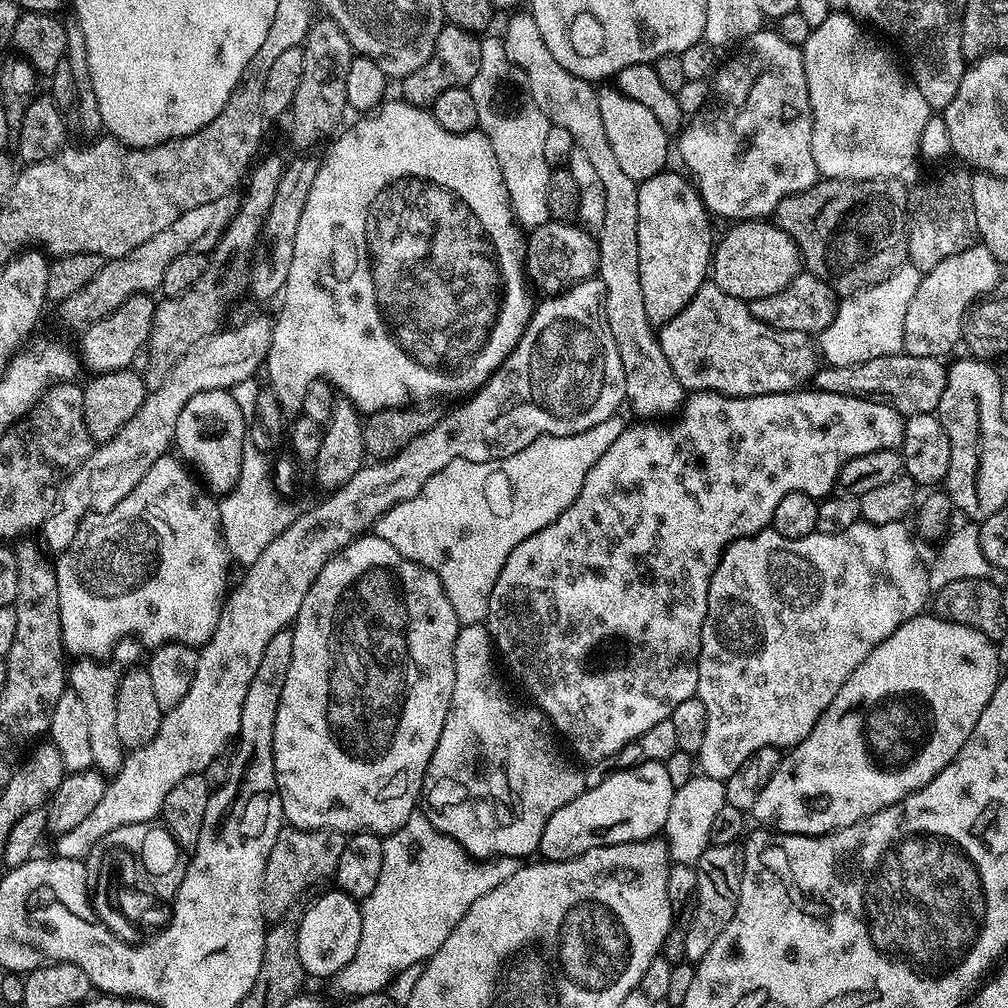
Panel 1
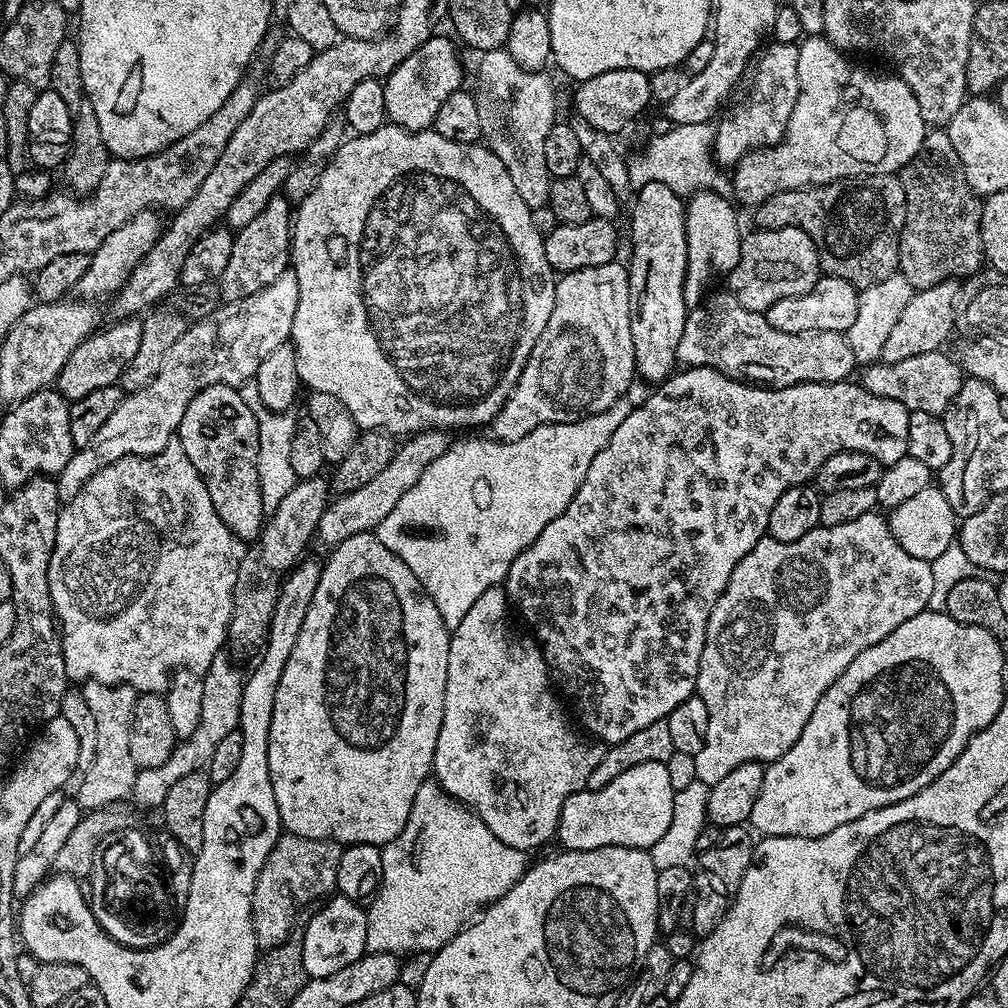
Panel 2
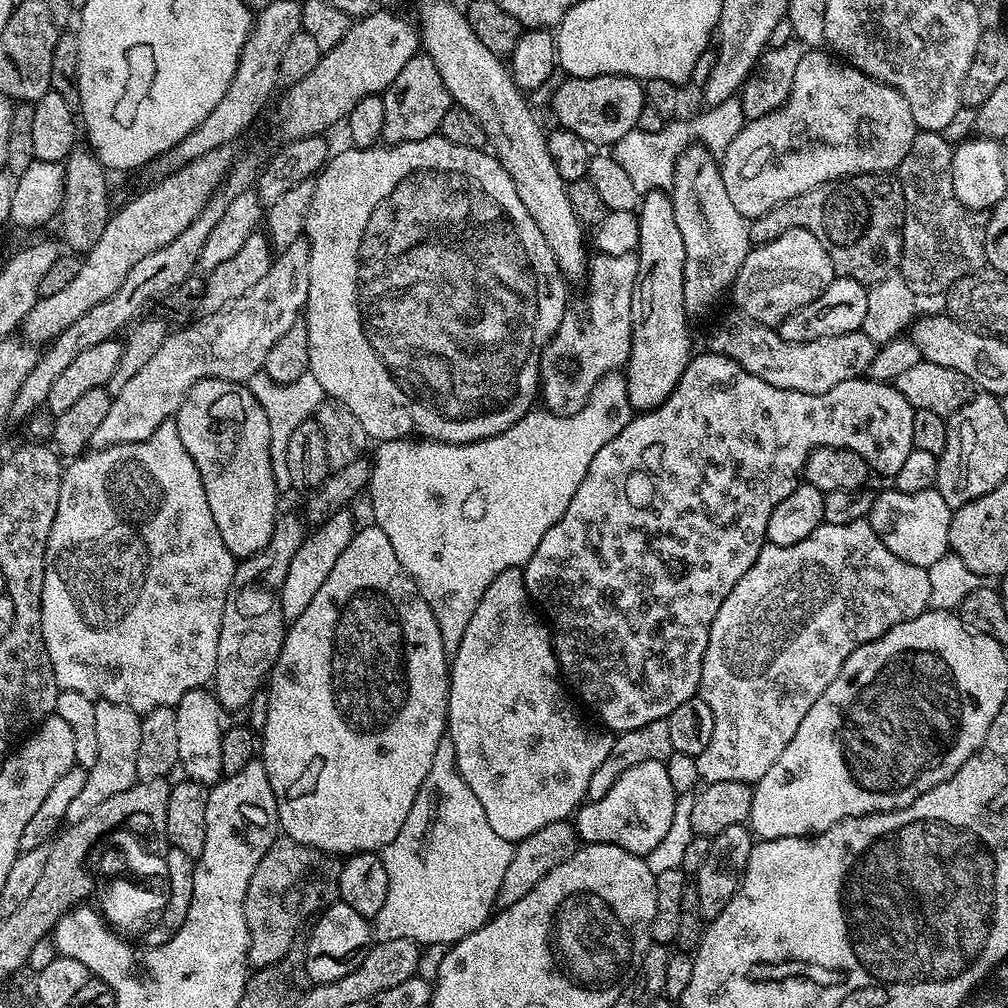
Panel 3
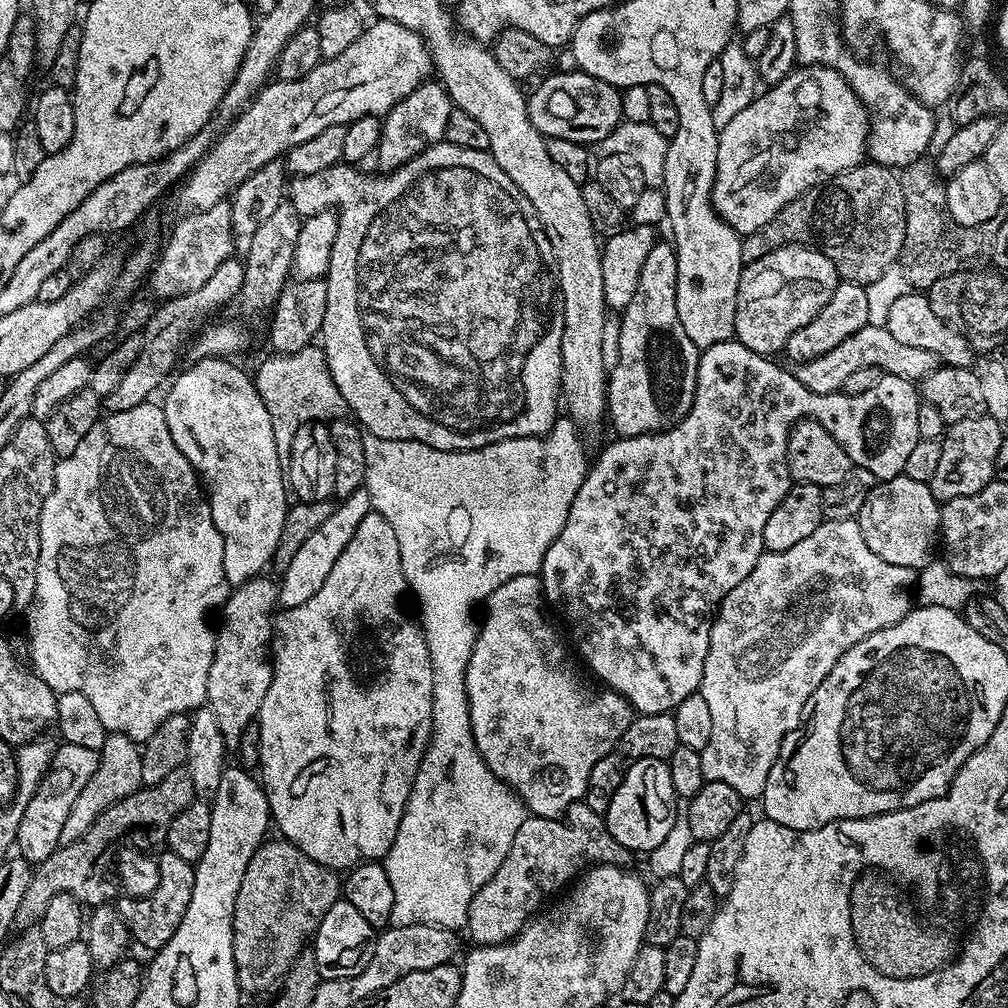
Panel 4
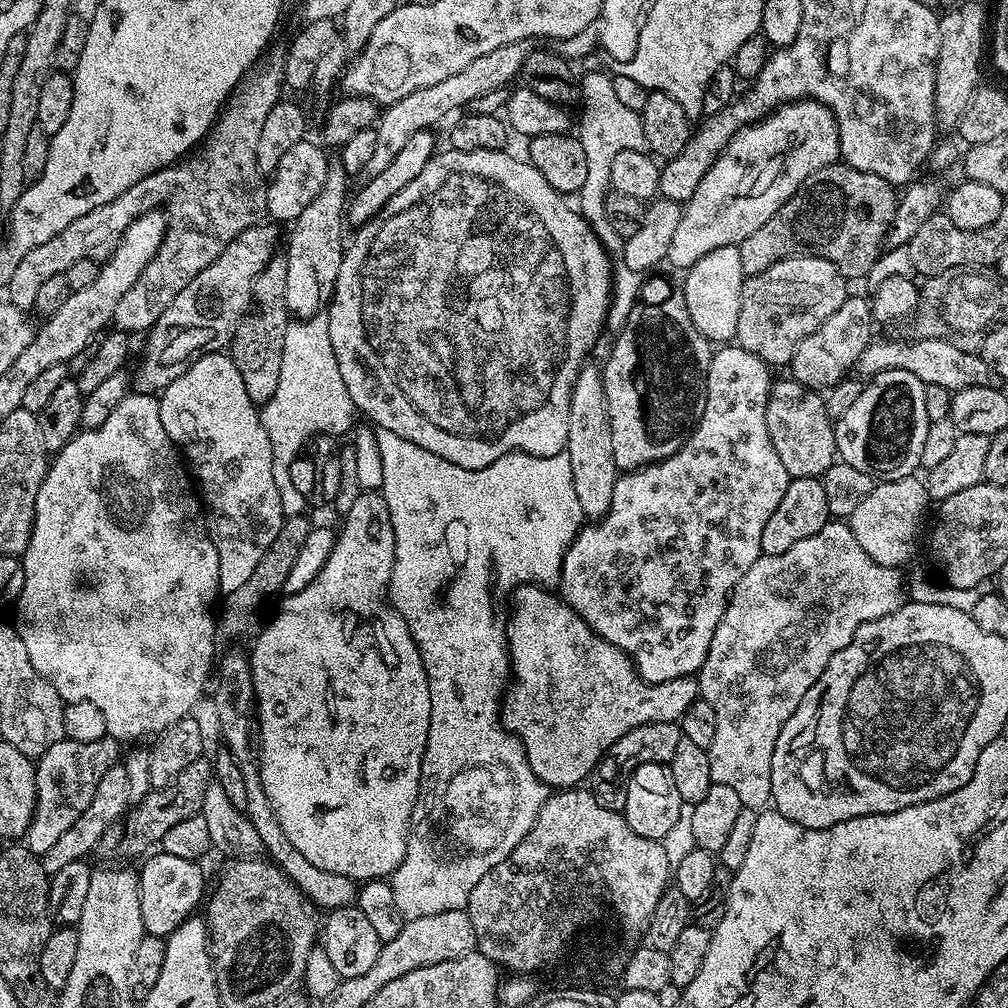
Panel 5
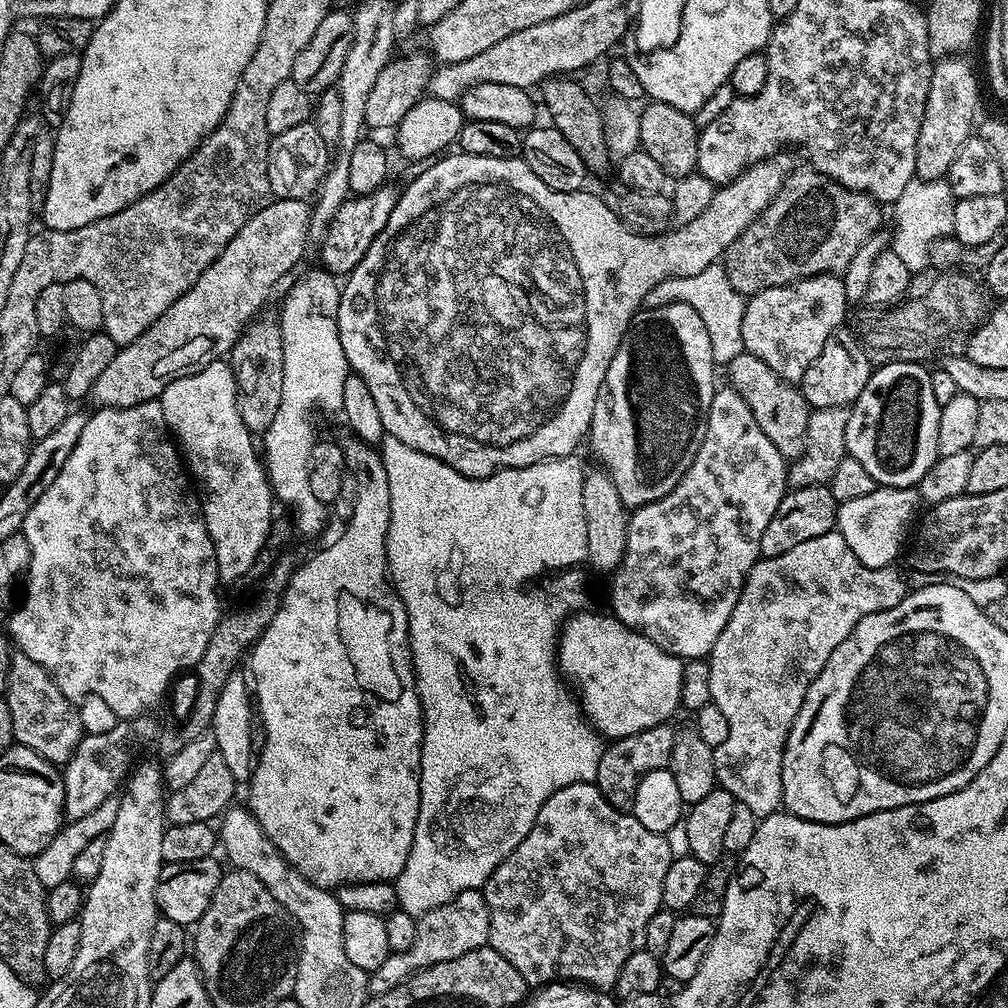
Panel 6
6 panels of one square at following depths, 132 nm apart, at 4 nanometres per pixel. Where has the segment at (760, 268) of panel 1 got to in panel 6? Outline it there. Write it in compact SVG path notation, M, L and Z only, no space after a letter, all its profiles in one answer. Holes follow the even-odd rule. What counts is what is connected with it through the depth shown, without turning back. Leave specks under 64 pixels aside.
M839 275L811 276L805 280L795 280L792 284L774 286L756 293L744 305L744 317L742 318L741 338L744 343L744 351L752 356L762 358L766 366L770 366L784 380L798 382L806 374L806 370L822 354L822 346L841 327L844 315L850 311L850 305L846 298L844 281Z

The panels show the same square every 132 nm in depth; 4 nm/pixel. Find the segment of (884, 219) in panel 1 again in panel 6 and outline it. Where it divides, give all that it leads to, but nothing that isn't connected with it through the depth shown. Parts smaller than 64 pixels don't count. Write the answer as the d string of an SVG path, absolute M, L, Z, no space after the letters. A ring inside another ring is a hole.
M803 167L789 172L766 210L727 250L724 270L730 286L744 298L795 280L843 273L862 242L881 231L882 208L874 197L850 190L814 167Z

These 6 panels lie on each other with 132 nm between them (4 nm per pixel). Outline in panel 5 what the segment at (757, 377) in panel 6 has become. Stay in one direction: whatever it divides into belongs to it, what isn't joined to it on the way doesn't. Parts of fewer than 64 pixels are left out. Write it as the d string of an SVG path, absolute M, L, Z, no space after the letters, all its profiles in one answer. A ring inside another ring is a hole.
M777 379L772 385L766 406L766 430L770 430L770 442L774 442L774 450L778 450L778 458L782 466L786 466L789 478L820 478L830 465L837 463L836 430L834 418L826 410L825 397L817 389L808 388L797 380Z

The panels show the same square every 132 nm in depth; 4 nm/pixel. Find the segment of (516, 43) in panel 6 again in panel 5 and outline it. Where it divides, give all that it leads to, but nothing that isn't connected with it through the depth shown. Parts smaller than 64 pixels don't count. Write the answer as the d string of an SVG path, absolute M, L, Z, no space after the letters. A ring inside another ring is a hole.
M524 42L498 46L498 50L490 50L490 54L482 54L482 58L474 58L474 62L469 62L463 70L458 70L458 74L450 74L450 78L445 78L442 82L434 82L434 86L422 86L414 90L414 94L406 94L406 98L387 105L379 113L374 125L376 134L374 155L360 171L359 179L366 181L376 177L377 174L382 174L382 170L386 170L386 166L390 166L394 158L398 158L402 146L406 146L406 141L414 133L431 129L433 127L431 124L438 123L447 112L459 113L474 98L499 88L508 88L511 80L520 76L520 67L529 55L529 45Z

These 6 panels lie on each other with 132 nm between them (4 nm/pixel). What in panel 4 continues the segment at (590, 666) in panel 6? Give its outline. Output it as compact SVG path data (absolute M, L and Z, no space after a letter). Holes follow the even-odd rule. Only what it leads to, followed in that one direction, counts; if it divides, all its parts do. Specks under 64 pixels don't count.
M539 575L510 578L510 582L502 582L502 586L498 586L498 590L492 592L486 601L488 613L485 614L484 620L482 616L482 623L479 625L474 642L474 650L470 654L470 662L466 666L465 684L474 742L478 746L478 754L484 759L486 766L519 796L525 809L531 815L557 817L571 804L583 801L584 793L588 790L590 770L594 770L594 766L598 766L598 758L606 758L606 754L610 754L610 750L614 750L618 738L622 738L622 734L626 734L626 730L631 726L634 719L634 710L629 706L628 700L622 698L617 692L603 686L591 688L580 677L580 672L572 665L567 650L560 645L560 640L556 637L551 622L540 613L540 604L542 605L542 589Z

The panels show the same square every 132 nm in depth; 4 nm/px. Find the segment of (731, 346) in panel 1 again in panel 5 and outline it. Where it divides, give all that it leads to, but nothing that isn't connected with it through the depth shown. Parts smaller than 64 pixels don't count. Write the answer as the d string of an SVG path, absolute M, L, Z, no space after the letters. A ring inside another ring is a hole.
M939 335L928 336L925 340L880 340L873 339L862 350L862 354L856 359L854 368L861 377L871 378L882 374L886 370L910 370L914 378L918 378L926 384L946 386L948 392L957 392L970 386L982 386L992 384L994 373L991 366L984 361L983 355L967 352L959 348L959 343Z

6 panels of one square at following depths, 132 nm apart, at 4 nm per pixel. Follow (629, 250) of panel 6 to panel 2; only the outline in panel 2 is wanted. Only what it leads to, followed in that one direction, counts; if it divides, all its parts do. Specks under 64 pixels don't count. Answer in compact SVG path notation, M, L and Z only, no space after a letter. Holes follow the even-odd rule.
M823 35L801 39L798 45L798 102L794 114L790 114L783 140L771 146L753 148L734 165L731 173L732 191L741 205L755 206L779 192L835 180L896 174L912 161L914 154L918 154L924 144L926 125L914 90L910 90L898 75L867 72L848 60L851 59ZM388 122L385 123L383 128L374 130L365 136L356 134L345 139L343 146L336 150L334 158L326 166L324 179L318 182L318 186L308 196L307 201L301 203L295 209L292 221L290 268L298 278L298 310L294 310L294 326L292 327L290 343L296 350L300 382L305 389L312 392L325 392L326 394L334 394L334 398L342 398L342 406L346 406L346 410L350 410L350 414L354 414L354 422L361 429L372 429L377 432L389 433L396 438L407 438L430 428L453 430L452 428L476 428L479 424L491 425L494 417L499 414L500 408L508 400L509 394L516 389L516 383L520 381L520 375L526 366L526 358L530 358L530 350L534 350L534 342L538 342L538 334L542 334L542 330L546 330L546 322L550 322L550 310L554 310L554 294L556 293L558 276L557 273L552 271L550 262L546 258L544 236L542 232L536 229L536 220L532 217L535 216L533 209L528 208L526 202L522 202L522 197L518 195L518 189L514 187L514 182L508 173L508 167L499 160L491 147L484 147L483 143L446 142L446 138L442 138L442 134L431 130L407 132L405 128L399 128L397 124Z

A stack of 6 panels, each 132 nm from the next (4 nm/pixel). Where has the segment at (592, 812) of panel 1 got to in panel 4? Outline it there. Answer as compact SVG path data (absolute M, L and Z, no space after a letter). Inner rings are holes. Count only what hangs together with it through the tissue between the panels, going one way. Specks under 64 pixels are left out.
M642 758L630 766L622 778L622 786L610 798L608 808L603 812L604 824L614 842L618 842L629 853L647 854L670 834L670 826L676 821L678 797L674 782L670 782L670 770L667 763L658 758Z

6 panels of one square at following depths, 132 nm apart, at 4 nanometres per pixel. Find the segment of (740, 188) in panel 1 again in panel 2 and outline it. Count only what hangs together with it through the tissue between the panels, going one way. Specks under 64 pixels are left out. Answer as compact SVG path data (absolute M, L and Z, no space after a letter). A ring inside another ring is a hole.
M765 43L756 55L750 58L742 78L736 83L731 94L730 103L723 109L715 125L716 164L734 166L753 148L780 143L785 130L788 129L790 114L794 114L799 89L797 45Z

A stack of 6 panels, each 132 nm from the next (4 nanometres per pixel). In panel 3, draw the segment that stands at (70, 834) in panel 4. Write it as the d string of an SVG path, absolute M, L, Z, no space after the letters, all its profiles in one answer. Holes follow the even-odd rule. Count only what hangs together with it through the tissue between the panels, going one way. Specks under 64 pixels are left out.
M97 700L94 706L96 732L98 733L98 762L87 769L88 777L82 791L70 801L64 815L68 824L82 822L98 802L106 802L114 794L122 794L122 790L130 790L137 782L138 741L142 739L141 713L130 710L126 706L118 706L118 702Z

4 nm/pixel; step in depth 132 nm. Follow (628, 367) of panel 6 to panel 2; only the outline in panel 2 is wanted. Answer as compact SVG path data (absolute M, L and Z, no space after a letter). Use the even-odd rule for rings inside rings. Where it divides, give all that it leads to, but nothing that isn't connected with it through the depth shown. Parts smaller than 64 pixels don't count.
M650 182L638 189L631 204L632 261L627 261L626 267L630 282L630 338L634 338L636 376L663 382L677 371L678 338L682 338L682 326L688 317L684 297L684 283L688 277L686 204L669 186L660 182Z

